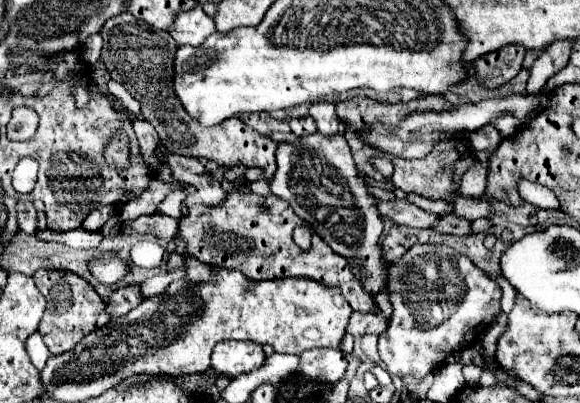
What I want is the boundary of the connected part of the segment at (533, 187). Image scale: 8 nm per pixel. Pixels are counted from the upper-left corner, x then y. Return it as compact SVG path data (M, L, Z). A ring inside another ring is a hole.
M521 182L519 194L523 196L525 202L529 202L529 204L533 204L537 208L559 210L557 196L549 188L545 188L545 186L539 186L539 184L533 184L533 182Z

